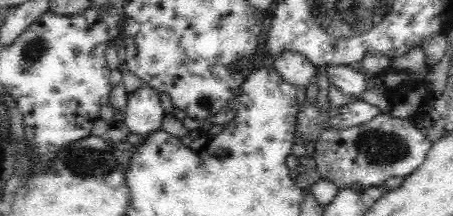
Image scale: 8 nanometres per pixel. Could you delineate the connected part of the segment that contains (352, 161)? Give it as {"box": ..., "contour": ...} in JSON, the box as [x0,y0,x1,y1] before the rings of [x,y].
{"box":[294,101,432,188],"contour":[[[307,101],[296,113],[294,143],[317,143],[314,149],[315,169],[322,179],[333,181],[339,188],[347,188],[353,183],[368,188],[385,183],[389,177],[406,178],[425,161],[432,146],[431,141],[416,127],[412,127],[409,121],[397,119],[390,113],[380,113],[363,125],[345,129],[329,128],[328,118],[340,110],[341,107],[329,107],[323,111],[317,101]]]}

